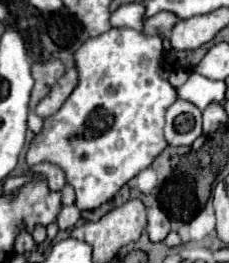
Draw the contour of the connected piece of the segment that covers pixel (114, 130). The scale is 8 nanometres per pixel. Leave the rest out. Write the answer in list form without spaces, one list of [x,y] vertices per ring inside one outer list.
[[[111,29],[99,37],[87,39],[75,53],[75,69],[77,69],[77,87],[67,97],[63,107],[45,119],[43,131],[35,135],[31,141],[27,163],[29,167],[51,161],[57,163],[67,177],[67,183],[73,185],[77,193],[77,207],[97,209],[105,201],[113,199],[115,193],[143,169],[147,169],[153,159],[167,147],[163,137],[165,111],[177,99],[175,87],[159,75],[161,61],[161,39],[149,37],[143,31],[133,29]]]

